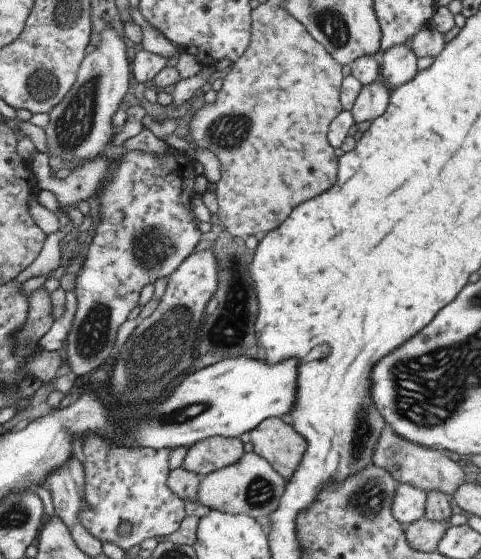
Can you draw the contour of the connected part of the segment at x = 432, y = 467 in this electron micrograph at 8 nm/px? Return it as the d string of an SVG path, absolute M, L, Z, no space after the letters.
M388 425L380 431L380 437L376 441L376 449L372 453L372 464L384 469L386 473L390 473L396 482L410 485L424 492L430 491L430 489L440 491L440 493L448 495L448 498L452 498L458 485L465 483L462 469L457 463L448 459L442 450L410 443L410 441L398 437L396 433L392 433L392 429Z

